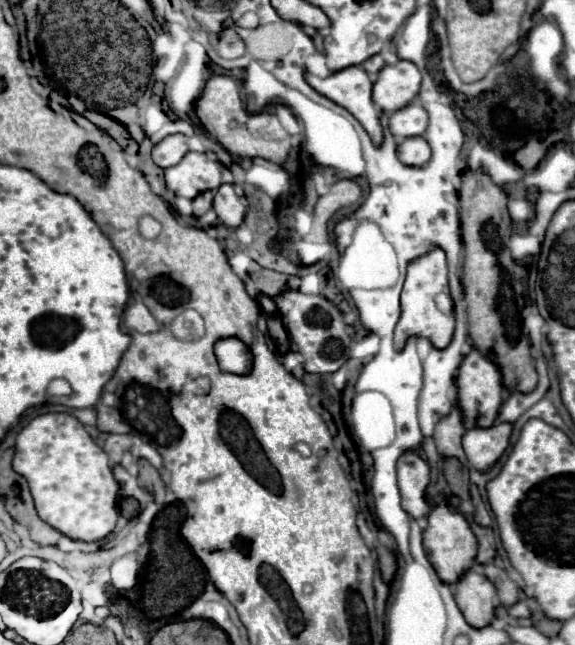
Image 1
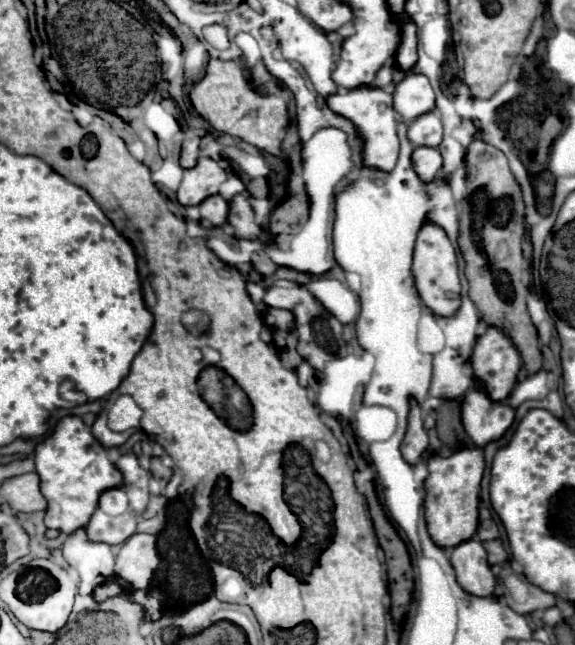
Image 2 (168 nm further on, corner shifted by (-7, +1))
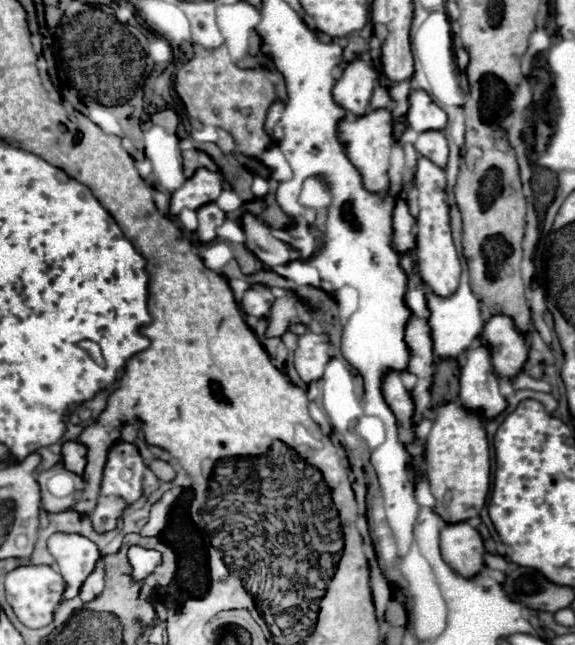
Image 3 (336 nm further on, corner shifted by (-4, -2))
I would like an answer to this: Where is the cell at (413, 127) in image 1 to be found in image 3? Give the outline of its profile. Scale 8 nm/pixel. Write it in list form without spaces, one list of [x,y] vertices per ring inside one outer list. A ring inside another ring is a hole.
[[[423,132],[419,134],[419,140],[415,142],[415,150],[435,162],[437,166],[445,168],[447,158],[449,158],[449,146],[447,140],[443,138],[443,132]]]

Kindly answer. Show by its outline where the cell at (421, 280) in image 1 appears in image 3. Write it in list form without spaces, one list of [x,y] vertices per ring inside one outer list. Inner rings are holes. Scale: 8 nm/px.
[[[419,158],[413,180],[417,184],[417,268],[433,292],[439,296],[451,296],[459,284],[461,264],[451,238],[445,172],[437,168],[437,164],[433,164],[429,158]]]

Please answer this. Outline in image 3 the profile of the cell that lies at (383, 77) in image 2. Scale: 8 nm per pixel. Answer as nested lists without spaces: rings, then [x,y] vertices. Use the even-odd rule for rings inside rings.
[[[377,84],[377,88],[373,90],[373,96],[371,96],[371,108],[373,110],[379,110],[379,108],[391,110],[393,108],[393,102],[389,100],[389,92],[385,92],[385,88],[381,88],[379,84]]]

